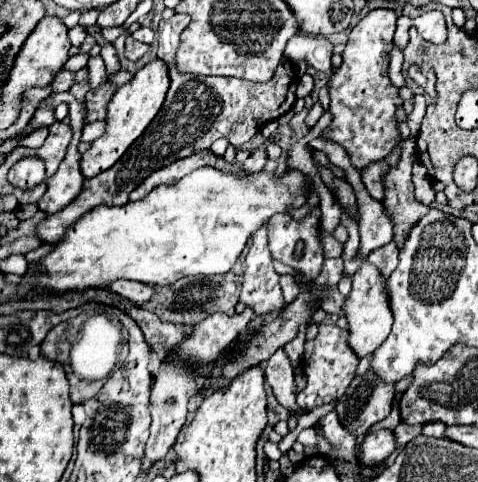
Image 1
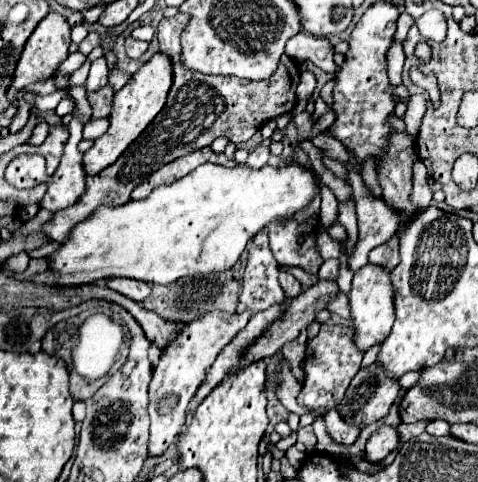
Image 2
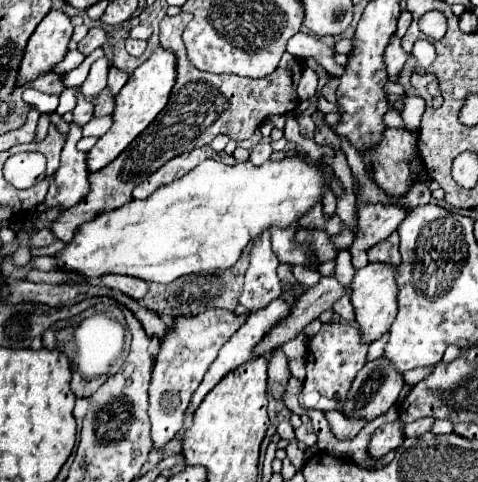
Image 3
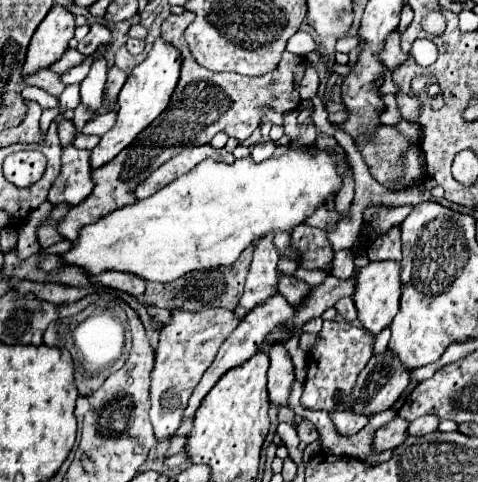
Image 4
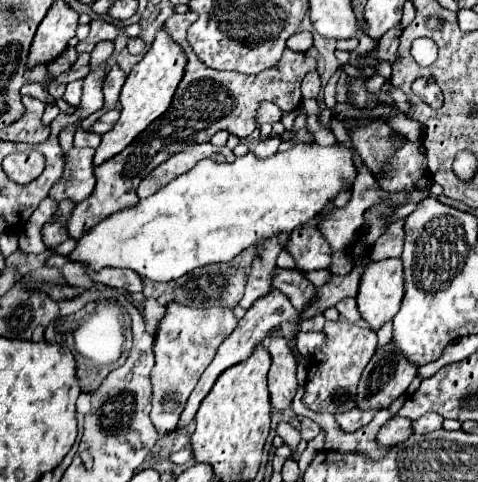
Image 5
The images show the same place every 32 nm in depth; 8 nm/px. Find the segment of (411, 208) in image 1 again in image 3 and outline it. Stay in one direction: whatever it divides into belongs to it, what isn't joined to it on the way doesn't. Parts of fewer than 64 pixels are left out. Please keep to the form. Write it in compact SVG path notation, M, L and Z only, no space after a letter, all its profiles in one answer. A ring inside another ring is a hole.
M388 128L380 148L368 152L366 160L374 168L374 178L390 198L400 200L412 186L410 160L416 152L416 138L406 130Z

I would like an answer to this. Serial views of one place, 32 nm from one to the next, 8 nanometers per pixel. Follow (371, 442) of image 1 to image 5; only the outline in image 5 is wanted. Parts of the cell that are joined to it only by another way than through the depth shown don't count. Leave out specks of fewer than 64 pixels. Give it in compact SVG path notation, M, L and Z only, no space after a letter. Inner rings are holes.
M394 416L392 420L388 420L388 422L380 428L376 440L378 440L378 444L384 446L384 448L392 448L392 446L408 440L410 434L412 434L412 420L404 420L402 416Z

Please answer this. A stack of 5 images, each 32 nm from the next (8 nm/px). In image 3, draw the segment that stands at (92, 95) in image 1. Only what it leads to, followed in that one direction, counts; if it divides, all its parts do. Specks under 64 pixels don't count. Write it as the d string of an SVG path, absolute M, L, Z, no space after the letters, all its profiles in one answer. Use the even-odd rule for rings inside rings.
M104 88L96 98L94 116L106 116L112 112L112 108L114 108L114 96L110 94L110 88Z

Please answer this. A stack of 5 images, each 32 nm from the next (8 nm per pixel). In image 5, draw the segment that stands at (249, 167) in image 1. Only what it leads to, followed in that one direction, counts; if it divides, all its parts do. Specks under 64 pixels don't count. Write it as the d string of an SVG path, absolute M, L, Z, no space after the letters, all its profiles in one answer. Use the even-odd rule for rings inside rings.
M268 138L268 140L258 142L258 144L254 146L254 150L252 150L252 152L254 152L254 156L256 156L256 158L268 158L268 156L276 154L278 146L280 146L280 138Z

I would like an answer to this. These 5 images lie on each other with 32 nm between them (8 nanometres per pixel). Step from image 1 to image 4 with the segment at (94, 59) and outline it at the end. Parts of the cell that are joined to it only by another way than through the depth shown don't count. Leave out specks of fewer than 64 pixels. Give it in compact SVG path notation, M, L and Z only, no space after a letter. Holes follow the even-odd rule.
M98 58L92 68L90 74L84 80L84 104L90 106L90 110L94 112L100 106L100 96L104 92L104 84L106 84L106 58Z

